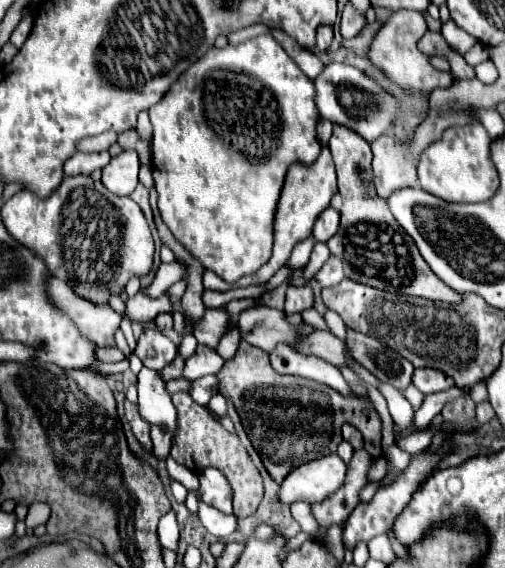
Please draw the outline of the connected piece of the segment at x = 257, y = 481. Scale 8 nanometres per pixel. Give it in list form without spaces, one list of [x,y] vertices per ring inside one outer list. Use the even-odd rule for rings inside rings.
[[[175,392],[173,398],[177,400],[177,412],[181,418],[177,442],[173,444],[173,458],[193,472],[201,472],[205,468],[221,470],[233,488],[233,504],[237,504],[237,514],[253,514],[255,506],[263,500],[263,478],[239,438],[215,422],[203,406],[193,404],[193,398],[189,398],[187,392]]]

